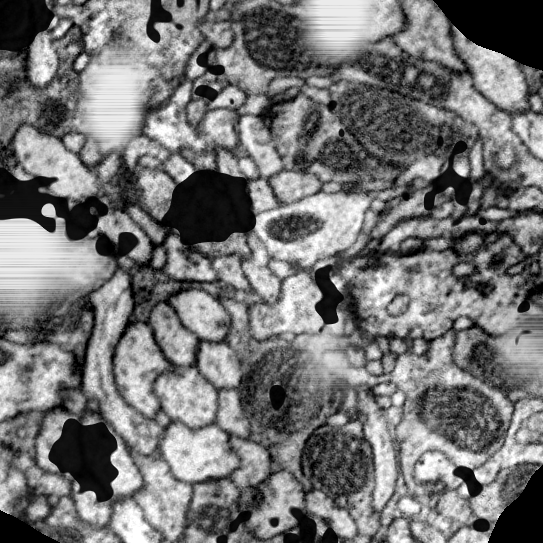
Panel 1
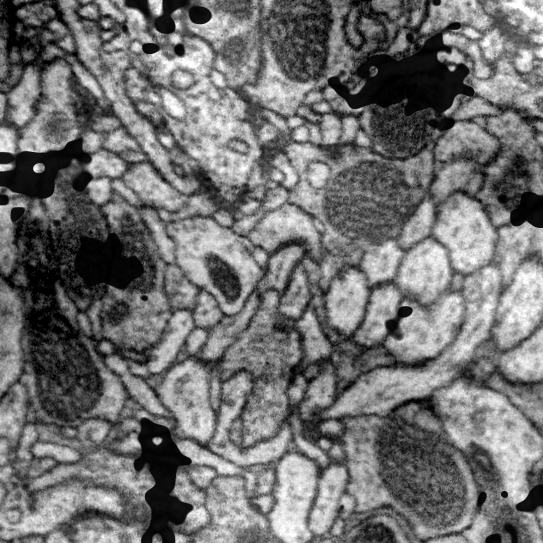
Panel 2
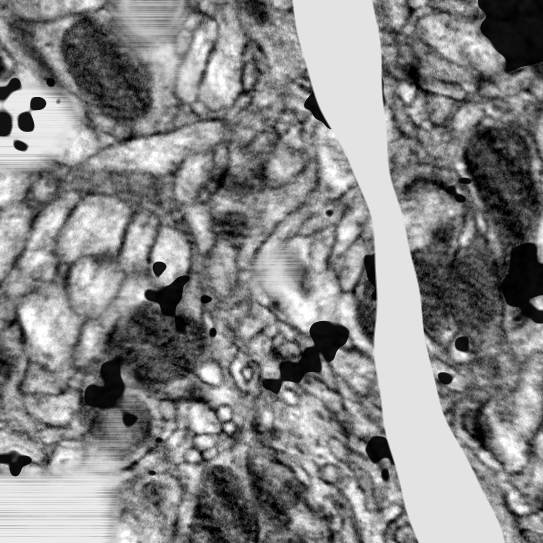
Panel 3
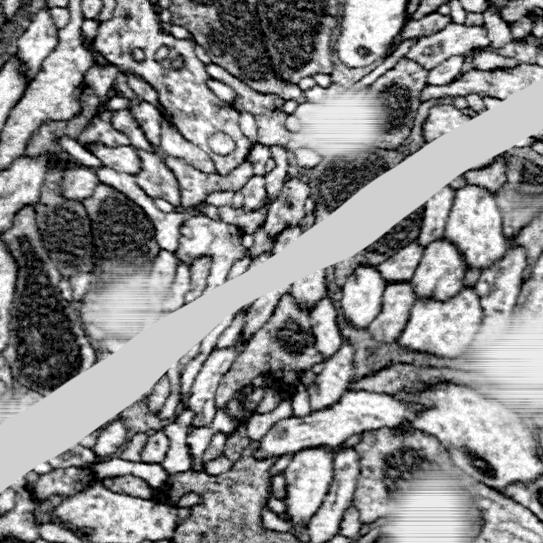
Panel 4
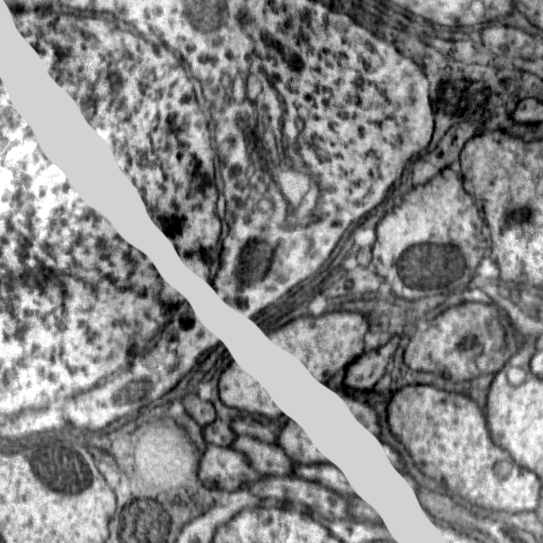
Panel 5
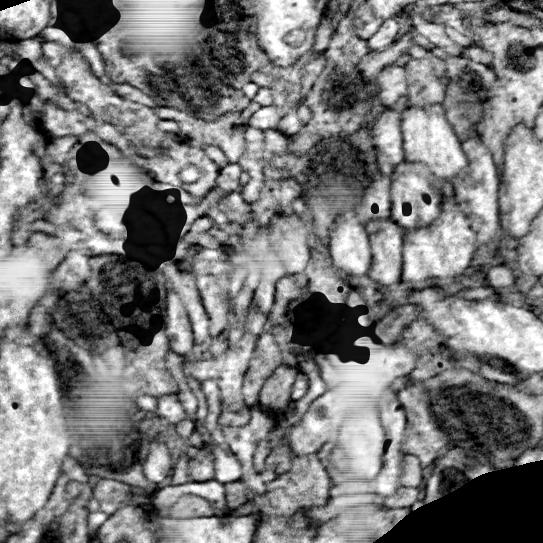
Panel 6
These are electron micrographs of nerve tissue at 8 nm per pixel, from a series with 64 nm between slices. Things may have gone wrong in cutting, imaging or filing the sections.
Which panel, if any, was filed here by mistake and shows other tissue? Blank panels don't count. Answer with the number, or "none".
5

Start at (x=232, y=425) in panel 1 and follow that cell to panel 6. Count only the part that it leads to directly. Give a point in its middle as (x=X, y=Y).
(x=387, y=143)

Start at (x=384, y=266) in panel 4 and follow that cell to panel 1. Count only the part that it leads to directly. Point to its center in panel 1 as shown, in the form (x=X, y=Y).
(x=219, y=364)

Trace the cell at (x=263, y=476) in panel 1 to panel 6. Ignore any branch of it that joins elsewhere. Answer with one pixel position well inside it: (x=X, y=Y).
(x=426, y=78)

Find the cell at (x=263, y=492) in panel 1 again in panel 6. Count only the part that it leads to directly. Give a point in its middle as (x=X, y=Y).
(x=391, y=83)

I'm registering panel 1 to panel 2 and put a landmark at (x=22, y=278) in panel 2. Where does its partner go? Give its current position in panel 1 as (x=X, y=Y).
(x=392, y=53)

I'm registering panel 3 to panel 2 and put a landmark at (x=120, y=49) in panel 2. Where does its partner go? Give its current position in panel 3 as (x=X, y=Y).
(x=386, y=507)

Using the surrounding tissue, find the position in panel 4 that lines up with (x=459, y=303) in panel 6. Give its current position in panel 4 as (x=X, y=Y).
(x=448, y=378)

